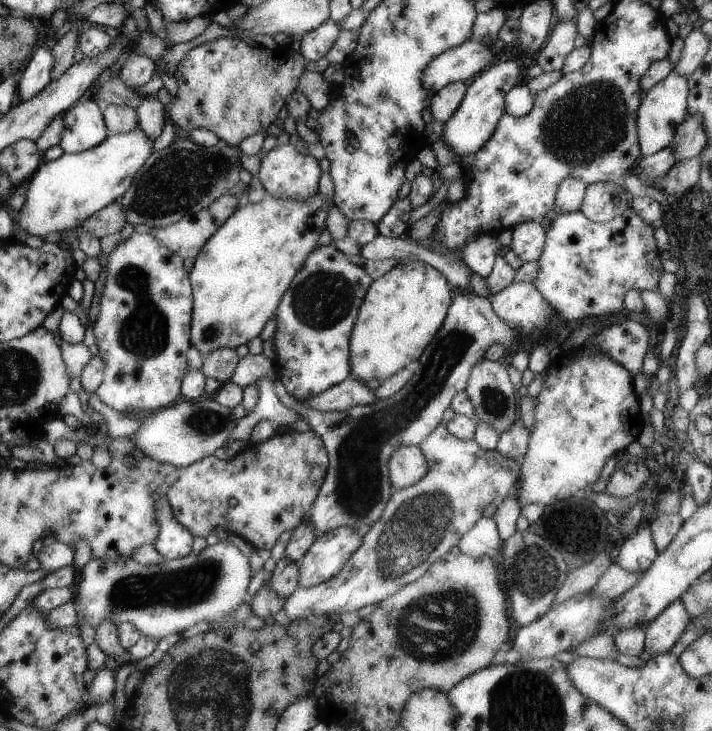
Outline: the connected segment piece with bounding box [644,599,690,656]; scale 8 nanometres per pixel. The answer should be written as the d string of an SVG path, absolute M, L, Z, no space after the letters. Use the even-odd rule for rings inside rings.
M680 599L670 604L645 628L644 651L651 656L669 652L684 633L689 618Z

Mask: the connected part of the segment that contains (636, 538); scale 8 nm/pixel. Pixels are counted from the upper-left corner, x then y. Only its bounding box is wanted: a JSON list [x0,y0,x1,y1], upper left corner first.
[616,525,659,572]

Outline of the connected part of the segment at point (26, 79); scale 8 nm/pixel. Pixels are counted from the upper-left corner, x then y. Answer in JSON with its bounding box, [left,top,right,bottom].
[16,43,54,102]

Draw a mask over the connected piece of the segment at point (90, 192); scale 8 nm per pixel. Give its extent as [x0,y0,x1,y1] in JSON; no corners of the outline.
[13,126,155,239]

